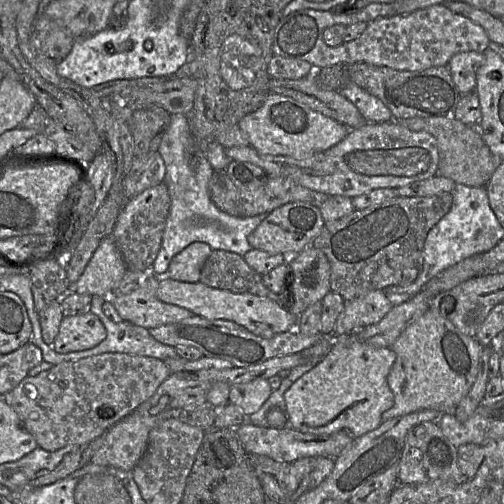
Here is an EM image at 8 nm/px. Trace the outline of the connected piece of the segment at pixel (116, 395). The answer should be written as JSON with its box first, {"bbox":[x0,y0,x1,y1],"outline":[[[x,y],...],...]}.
{"bbox":[4,352,171,452],"outline":[[[108,352],[62,362],[33,377],[24,378],[4,395],[5,401],[18,414],[24,428],[33,435],[38,446],[54,452],[68,445],[84,446],[100,437],[111,426],[151,398],[171,372],[165,361],[154,357]]]}

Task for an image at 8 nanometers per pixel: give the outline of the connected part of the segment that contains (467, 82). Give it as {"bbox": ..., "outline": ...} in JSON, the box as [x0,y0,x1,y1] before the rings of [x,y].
{"bbox":[448,51,483,95],"outline":[[[475,51],[455,54],[448,63],[454,84],[460,95],[475,91],[476,70],[483,60],[483,53]]]}

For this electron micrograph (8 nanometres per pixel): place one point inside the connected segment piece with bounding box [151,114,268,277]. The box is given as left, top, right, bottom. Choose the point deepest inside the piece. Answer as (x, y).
(193, 217)

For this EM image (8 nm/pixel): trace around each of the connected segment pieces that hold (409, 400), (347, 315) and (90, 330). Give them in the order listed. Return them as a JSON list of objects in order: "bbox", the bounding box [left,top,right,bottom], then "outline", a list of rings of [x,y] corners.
[{"bbox":[382,309,484,422],"outline":[[[428,309],[407,326],[390,348],[396,354],[387,376],[394,404],[382,414],[382,422],[420,410],[434,410],[441,414],[452,412],[476,379],[484,346]]]},{"bbox":[333,290,392,337],"outline":[[[372,290],[354,300],[345,301],[333,334],[335,337],[353,335],[381,321],[392,307],[383,290]]]},{"bbox":[51,311,106,353],"outline":[[[90,311],[84,315],[64,317],[51,346],[58,353],[87,350],[100,344],[106,336],[105,326]]]}]

